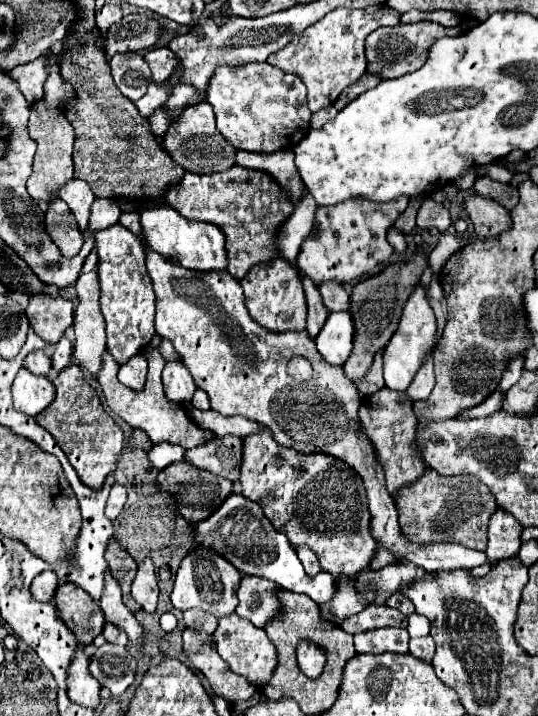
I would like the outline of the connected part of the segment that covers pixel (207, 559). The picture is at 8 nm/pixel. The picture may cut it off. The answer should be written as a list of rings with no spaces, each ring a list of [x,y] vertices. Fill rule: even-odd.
[[[197,548],[191,550],[183,562],[181,568],[177,570],[175,578],[175,588],[171,592],[171,602],[177,610],[189,610],[189,608],[201,608],[205,612],[211,612],[213,616],[229,616],[235,612],[239,600],[237,600],[237,588],[239,588],[241,572],[235,570],[223,556],[213,554],[209,550]]]

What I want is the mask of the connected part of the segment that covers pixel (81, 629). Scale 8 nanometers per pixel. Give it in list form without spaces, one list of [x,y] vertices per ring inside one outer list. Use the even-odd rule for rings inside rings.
[[[65,582],[55,590],[55,606],[61,620],[75,634],[79,644],[91,644],[101,634],[105,618],[93,598],[77,584]]]

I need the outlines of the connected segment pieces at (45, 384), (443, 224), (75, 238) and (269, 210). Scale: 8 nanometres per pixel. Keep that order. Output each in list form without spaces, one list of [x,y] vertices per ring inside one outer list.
[[[21,368],[13,380],[13,404],[27,416],[41,414],[55,396],[53,384],[45,376],[35,376]]]
[[[425,198],[417,212],[417,226],[419,228],[439,228],[441,232],[445,232],[451,226],[447,206],[431,198]]]
[[[55,200],[49,204],[45,214],[45,230],[65,258],[73,258],[79,254],[83,246],[83,234],[79,232],[75,216],[63,200]]]
[[[231,166],[225,172],[201,176],[185,172],[181,186],[167,192],[165,202],[183,218],[215,222],[223,228],[227,238],[227,272],[237,280],[241,280],[257,262],[275,258],[275,248],[271,248],[275,224],[281,224],[293,208],[293,202],[283,192],[283,188],[275,184],[271,174],[243,166]]]

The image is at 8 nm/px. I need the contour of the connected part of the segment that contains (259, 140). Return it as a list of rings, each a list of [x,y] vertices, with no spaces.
[[[247,64],[247,68],[219,68],[207,94],[215,108],[217,130],[237,150],[271,154],[283,148],[295,148],[309,132],[311,110],[307,108],[307,88],[293,76],[271,64]]]

